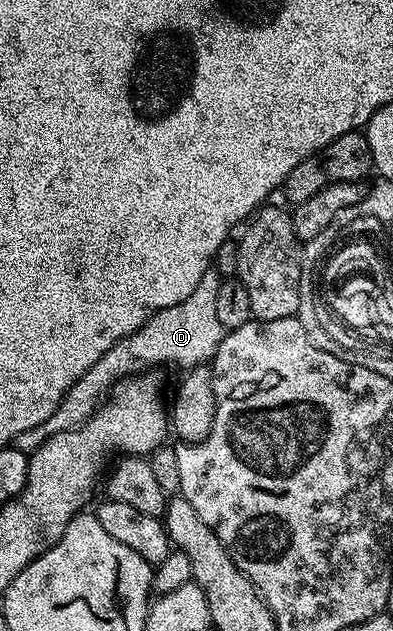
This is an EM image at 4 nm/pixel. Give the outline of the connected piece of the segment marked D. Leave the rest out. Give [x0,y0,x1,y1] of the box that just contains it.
[16,269,227,455]

